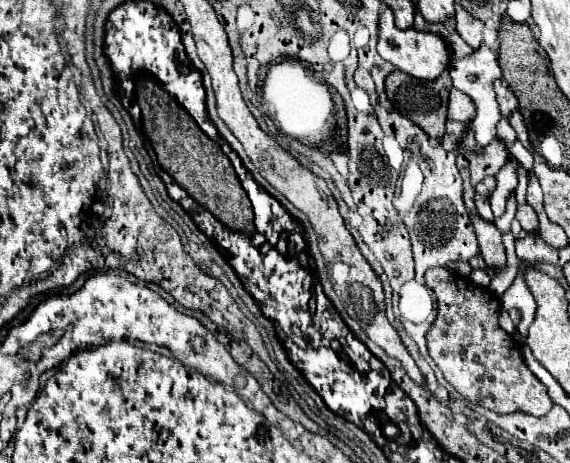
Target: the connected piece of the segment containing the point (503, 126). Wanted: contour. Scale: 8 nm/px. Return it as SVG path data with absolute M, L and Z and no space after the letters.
M500 119L500 121L498 121L496 133L498 133L498 139L502 139L506 147L510 147L510 145L516 141L516 133L514 133L514 129L510 127L510 123L508 123L506 119Z

